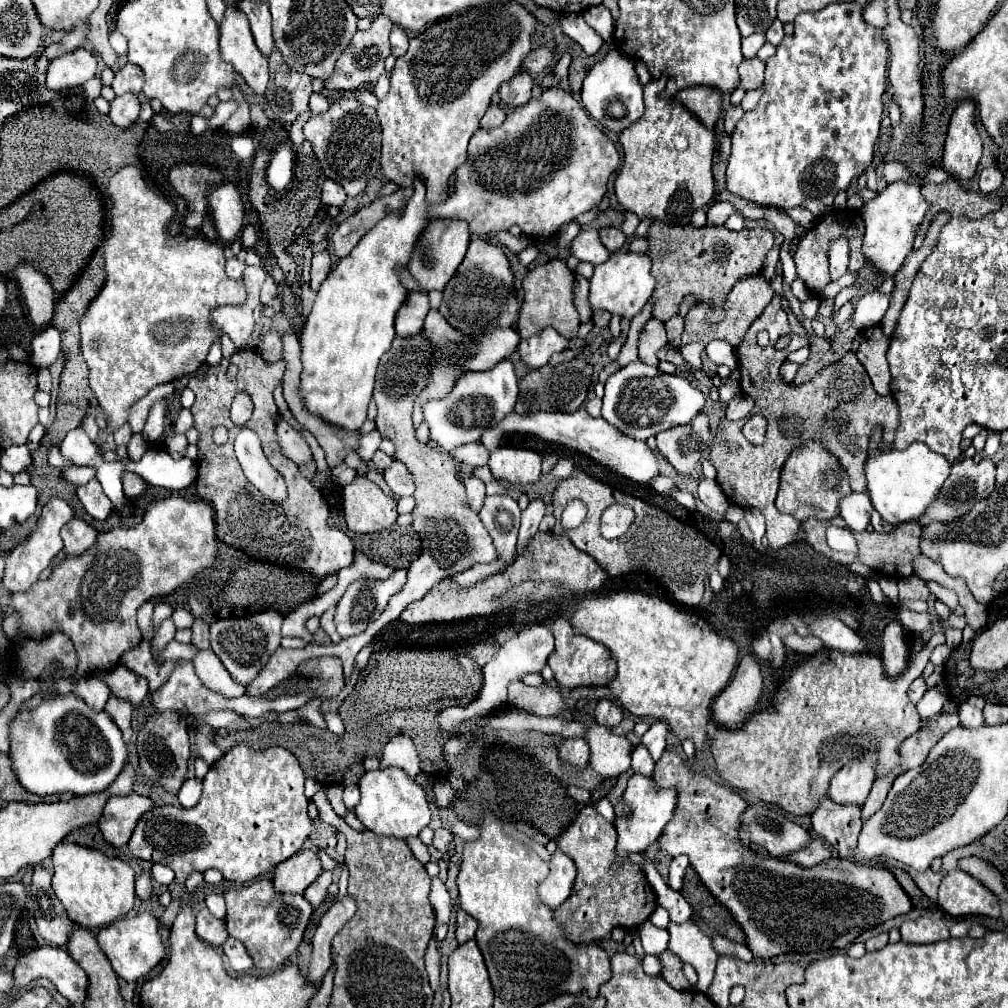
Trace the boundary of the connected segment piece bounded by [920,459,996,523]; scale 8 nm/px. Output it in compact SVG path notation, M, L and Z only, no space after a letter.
M962 459L962 461L958 461L958 463L952 465L952 473L950 473L950 477L946 479L946 483L942 487L940 497L924 513L924 517L920 521L944 521L944 523L946 521L954 521L958 517L970 513L970 509L978 501L986 499L992 493L994 485L996 485L996 465L994 465L994 461L982 459L980 463L974 463L972 459Z

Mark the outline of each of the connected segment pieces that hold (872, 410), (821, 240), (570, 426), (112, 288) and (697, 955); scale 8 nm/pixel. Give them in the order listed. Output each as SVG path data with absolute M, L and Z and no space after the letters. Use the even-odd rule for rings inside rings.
M774 295L770 305L752 323L742 343L736 347L740 387L746 395L756 399L752 413L762 413L768 421L768 433L764 445L754 447L746 441L746 437L742 435L742 425L746 423L746 419L740 421L722 419L710 453L710 459L718 471L718 483L724 489L726 497L740 507L756 507L764 513L766 539L772 549L782 549L794 543L800 531L800 523L792 515L780 513L774 505L780 469L784 465L784 459L790 455L794 447L800 447L800 443L806 441L822 443L824 447L828 447L832 455L840 459L840 463L848 471L852 491L866 491L864 461L868 461L870 455L872 433L876 427L880 427L884 437L884 447L892 447L894 431L898 427L896 401L892 399L892 395L882 397L874 391L866 369L860 365L854 353L846 353L838 363L820 371L814 377L814 381L808 381L806 385L798 385L798 387L786 385L778 375L780 365L792 350L810 347L810 341L806 337L792 335L792 341L786 349L779 351L776 349L776 343L784 335L790 335L788 315L780 305L780 297ZM722 433L726 433L726 439L730 443L726 447L720 443Z
M832 211L828 215L822 215L816 219L818 225L814 225L806 237L798 243L798 249L794 253L794 263L796 263L796 273L798 277L806 283L808 291L814 295L814 297L820 297L824 287L830 283L830 273L828 273L828 257L826 257L826 251L828 251L828 245L834 237L848 237L849 242L849 270L858 272L866 259L864 259L864 253L862 253L862 239L864 239L864 221L860 219L860 213L858 211Z
M580 407L576 413L532 413L528 417L522 417L518 413L510 413L496 427L484 431L480 441L484 443L484 447L488 451L494 451L498 447L500 437L506 433L530 433L530 435L536 435L540 439L560 443L568 449L574 449L574 451L580 451L580 453L592 457L594 461L610 467L612 471L616 471L616 473L620 473L636 483L650 485L660 475L658 457L648 449L648 445L644 441L636 441L632 437L626 437L622 431L618 431L614 425L610 425L602 417L598 417L598 419L590 417L588 411L584 411L584 407Z
M140 167L120 169L110 179L108 197L110 207L106 209L106 219L110 219L110 227L102 245L108 275L102 291L80 321L80 347L90 367L90 387L108 417L106 429L100 431L94 441L98 447L126 421L130 405L150 393L150 389L162 381L174 381L194 373L206 361L210 347L220 339L220 333L212 325L212 311L224 305L242 305L246 299L242 281L226 277L226 259L218 243L208 239L190 239L180 245L165 243L166 227L174 208L148 185Z
M688 921L682 925L670 923L668 933L670 933L668 951L678 955L682 959L682 963L688 963L696 969L696 973L698 973L696 989L706 993L714 979L716 961L718 961L718 953L714 951L710 937L706 937L694 925L694 921Z

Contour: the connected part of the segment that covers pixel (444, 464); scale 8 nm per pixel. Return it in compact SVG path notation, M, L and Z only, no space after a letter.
M424 333L416 335L414 339L396 337L390 351L380 359L378 373L376 373L376 389L374 389L374 401L378 405L378 415L376 415L378 431L382 433L382 437L386 437L394 443L394 447L396 447L394 459L408 467L408 471L414 477L414 485L416 485L416 491L414 491L416 507L412 511L412 515L414 515L412 529L416 531L416 535L422 541L422 551L420 551L418 559L412 561L412 565L408 569L406 585L402 587L400 593L396 593L388 601L388 607L384 609L384 613L374 623L370 623L364 633L360 633L356 637L342 639L338 645L328 645L328 647L308 645L302 651L294 651L294 649L290 651L290 649L280 647L270 657L264 671L252 683L244 685L246 695L268 693L276 683L280 683L282 679L292 675L300 661L310 659L310 657L320 657L320 655L338 655L342 659L344 677L348 681L350 675L354 673L354 657L358 655L358 651L364 645L368 645L386 623L398 619L398 615L402 613L402 609L408 603L422 599L426 595L426 591L432 585L436 585L438 581L442 581L444 577L452 577L452 575L462 573L474 565L494 563L498 559L496 547L492 545L492 539L490 539L486 527L482 525L478 513L474 513L466 501L464 483L458 479L456 463L454 463L452 455L446 451L440 451L440 447L434 447L434 443L422 445L416 439L416 429L412 425L412 403L414 403L416 395L426 387L428 357L430 357L430 347L424 339Z

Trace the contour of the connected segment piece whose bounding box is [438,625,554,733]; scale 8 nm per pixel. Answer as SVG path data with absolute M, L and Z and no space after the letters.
M544 625L524 627L516 637L512 637L504 645L500 645L500 649L494 653L494 657L484 665L484 685L482 685L478 699L474 699L468 707L448 707L438 715L440 729L444 733L452 733L462 721L488 713L490 709L500 707L500 703L506 703L508 685L514 681L522 681L524 675L528 675L528 673L542 673L546 659L550 657L552 651L554 651L554 637L548 627L544 627Z

